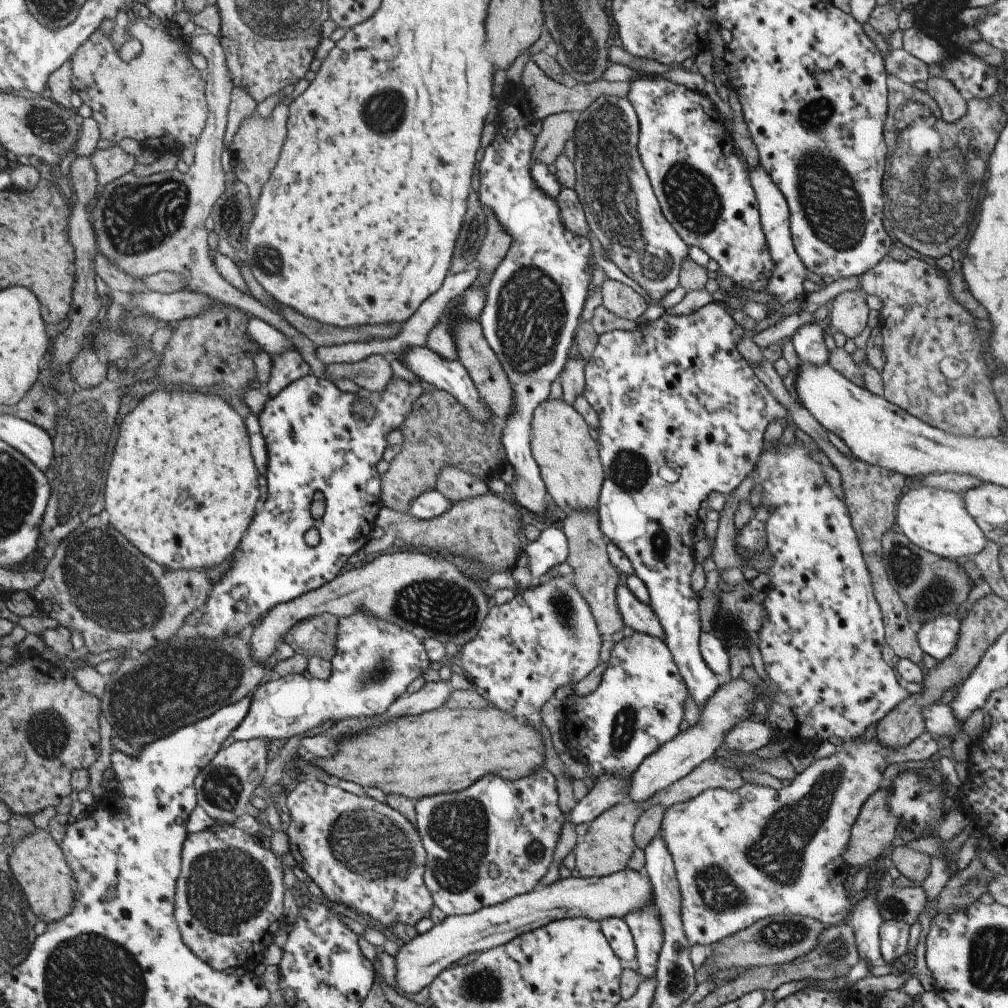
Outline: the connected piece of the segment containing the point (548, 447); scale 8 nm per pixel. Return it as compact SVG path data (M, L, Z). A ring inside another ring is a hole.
M546 400L534 409L531 432L532 454L539 466L551 502L559 506L565 516L576 511L596 511L602 484L604 484L604 468L602 468L597 442L590 435L590 427L584 417L564 400Z

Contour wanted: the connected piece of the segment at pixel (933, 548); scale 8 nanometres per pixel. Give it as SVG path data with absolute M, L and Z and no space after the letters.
M909 485L899 498L895 527L900 536L946 559L963 559L982 552L987 538L966 511L964 494L930 486Z

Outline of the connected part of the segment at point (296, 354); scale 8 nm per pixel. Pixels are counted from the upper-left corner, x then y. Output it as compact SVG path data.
M296 347L280 355L276 354L271 359L271 375L266 386L268 397L276 396L296 379L312 374L310 366Z

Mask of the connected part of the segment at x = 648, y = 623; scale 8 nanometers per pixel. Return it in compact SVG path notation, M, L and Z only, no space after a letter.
M620 583L616 590L616 602L625 624L632 630L664 641L664 630L652 607L640 602L624 584Z

